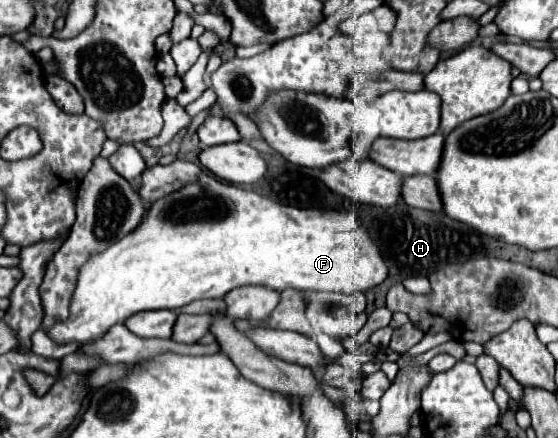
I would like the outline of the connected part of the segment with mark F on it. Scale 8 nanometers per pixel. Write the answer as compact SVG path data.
M200 173L196 183L188 183L180 191L152 203L136 231L80 267L70 317L46 333L56 343L86 343L88 339L104 335L112 325L124 323L138 311L176 309L196 299L222 299L240 285L264 285L274 291L292 287L300 291L354 295L380 285L386 277L388 265L354 211L298 209Z

